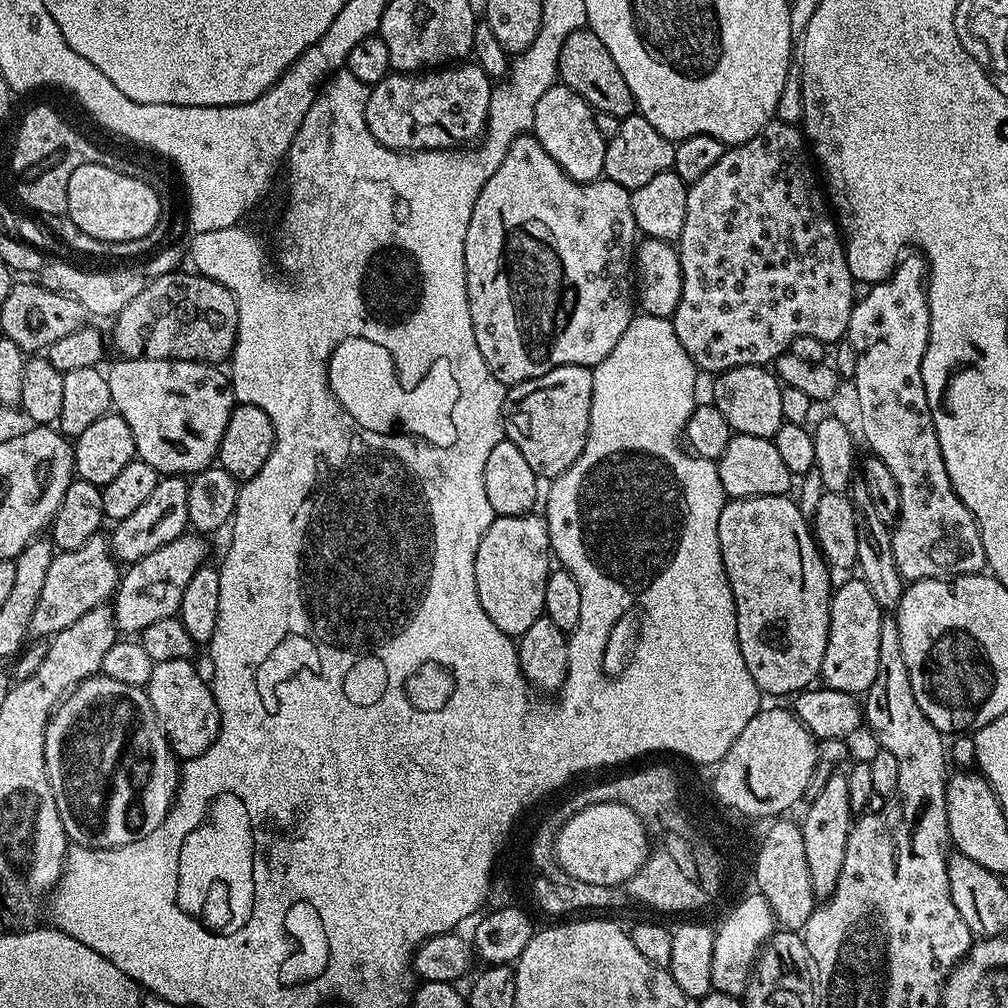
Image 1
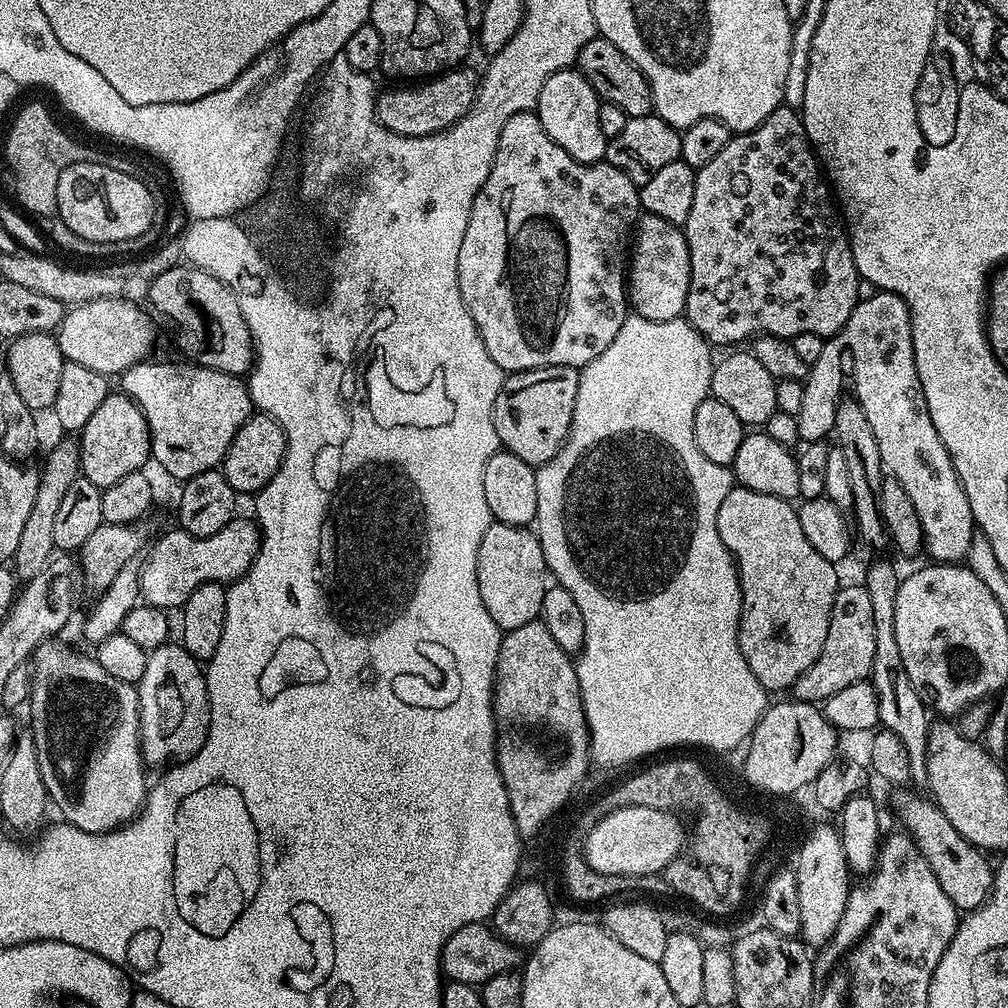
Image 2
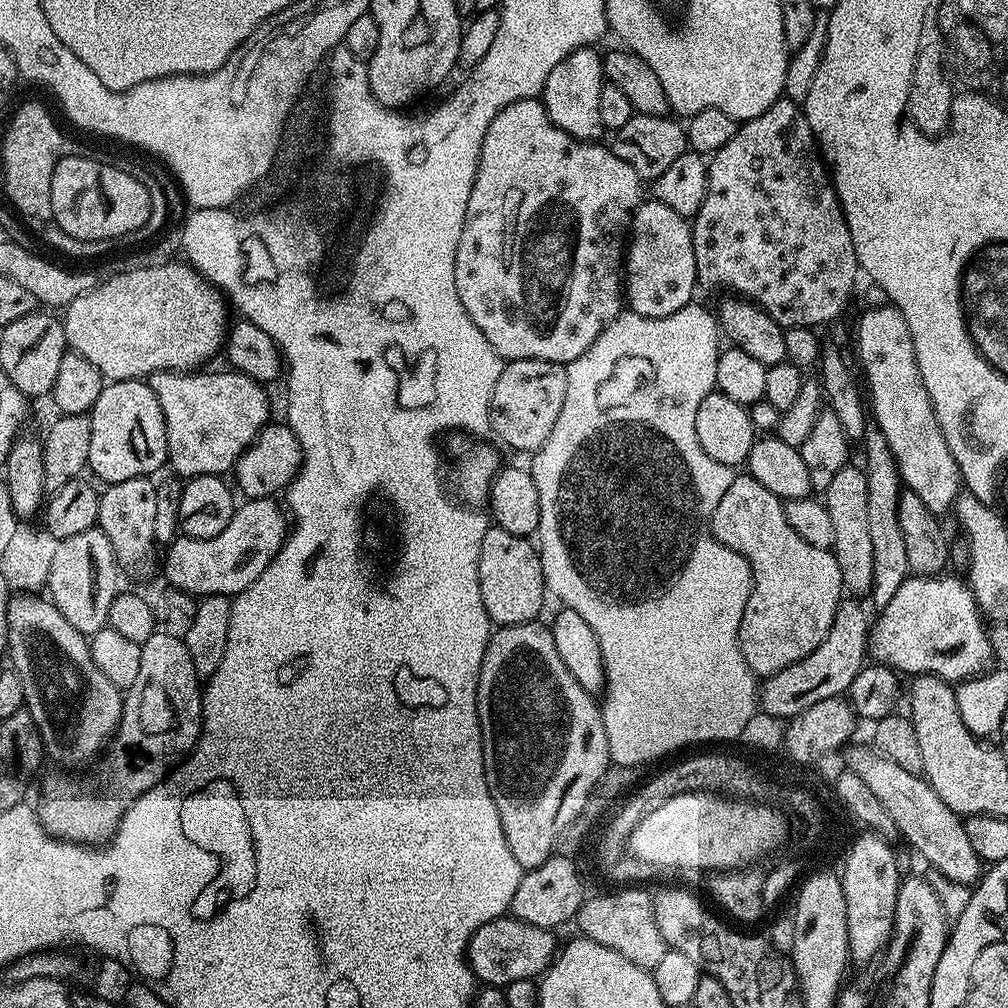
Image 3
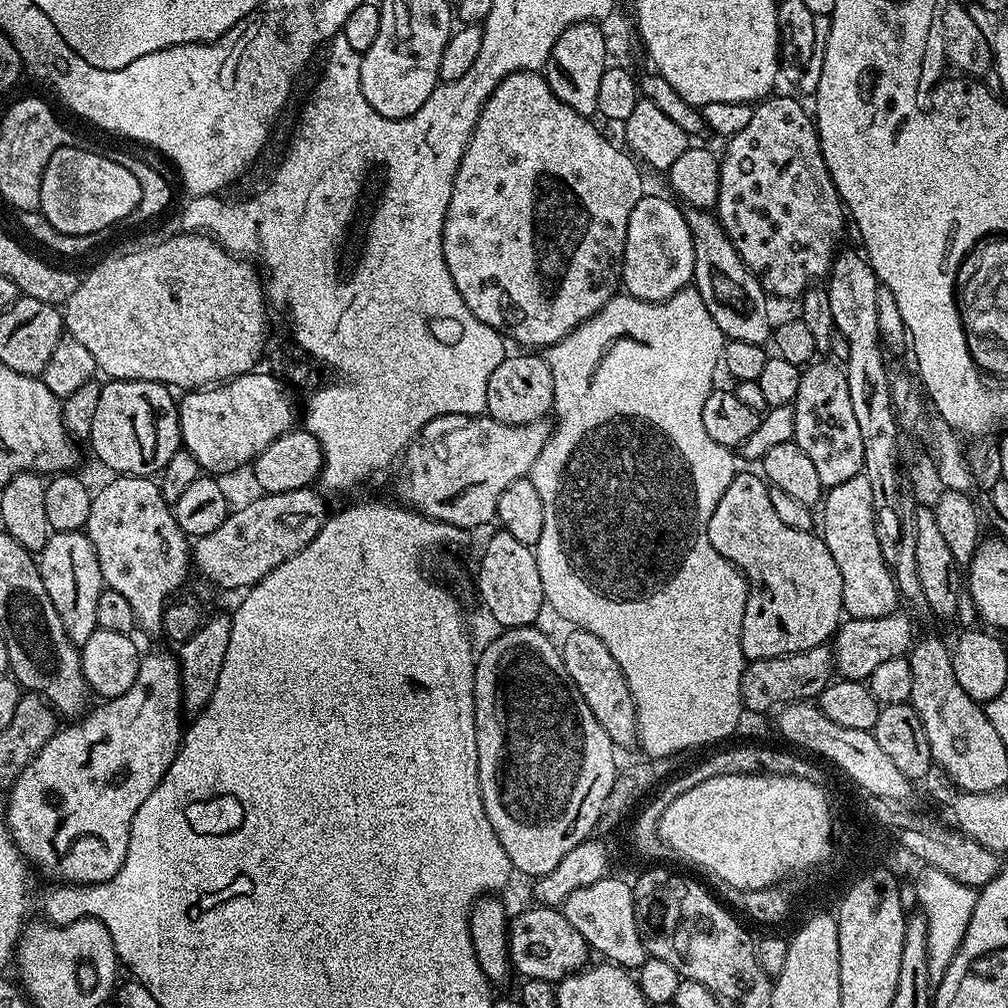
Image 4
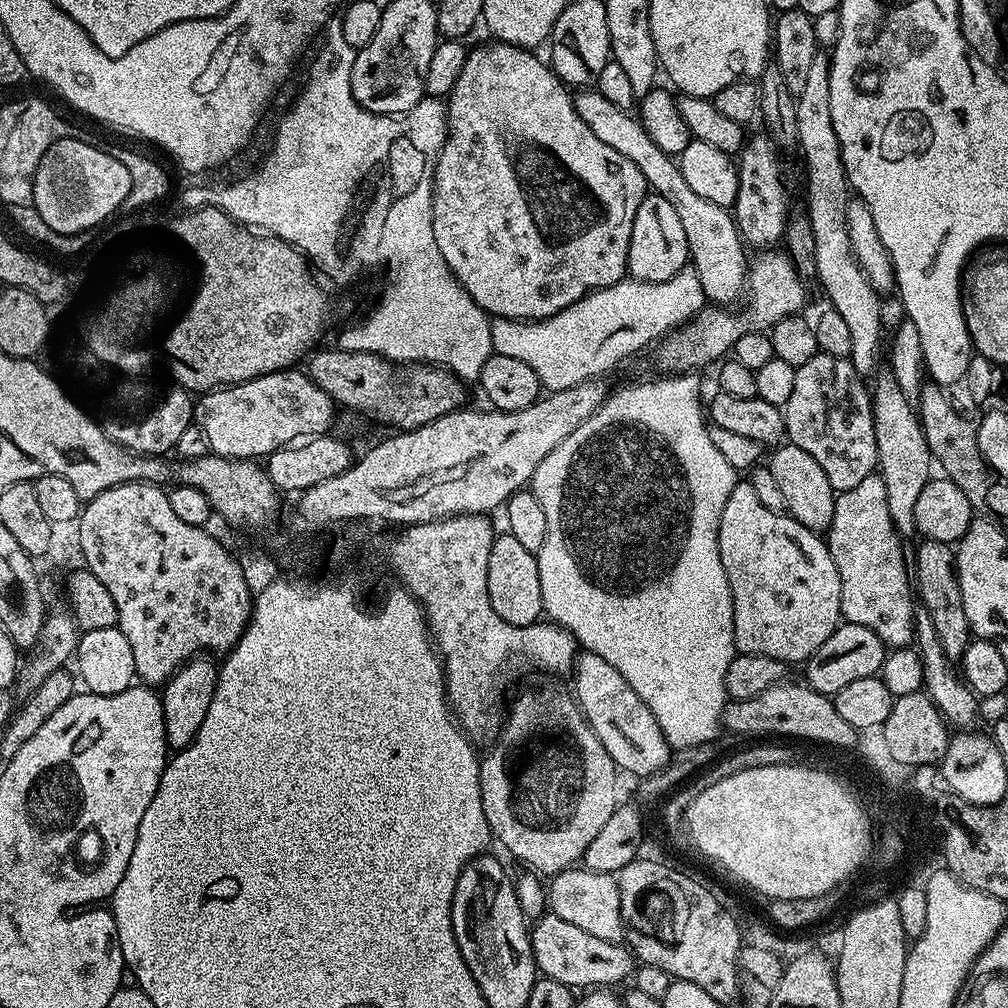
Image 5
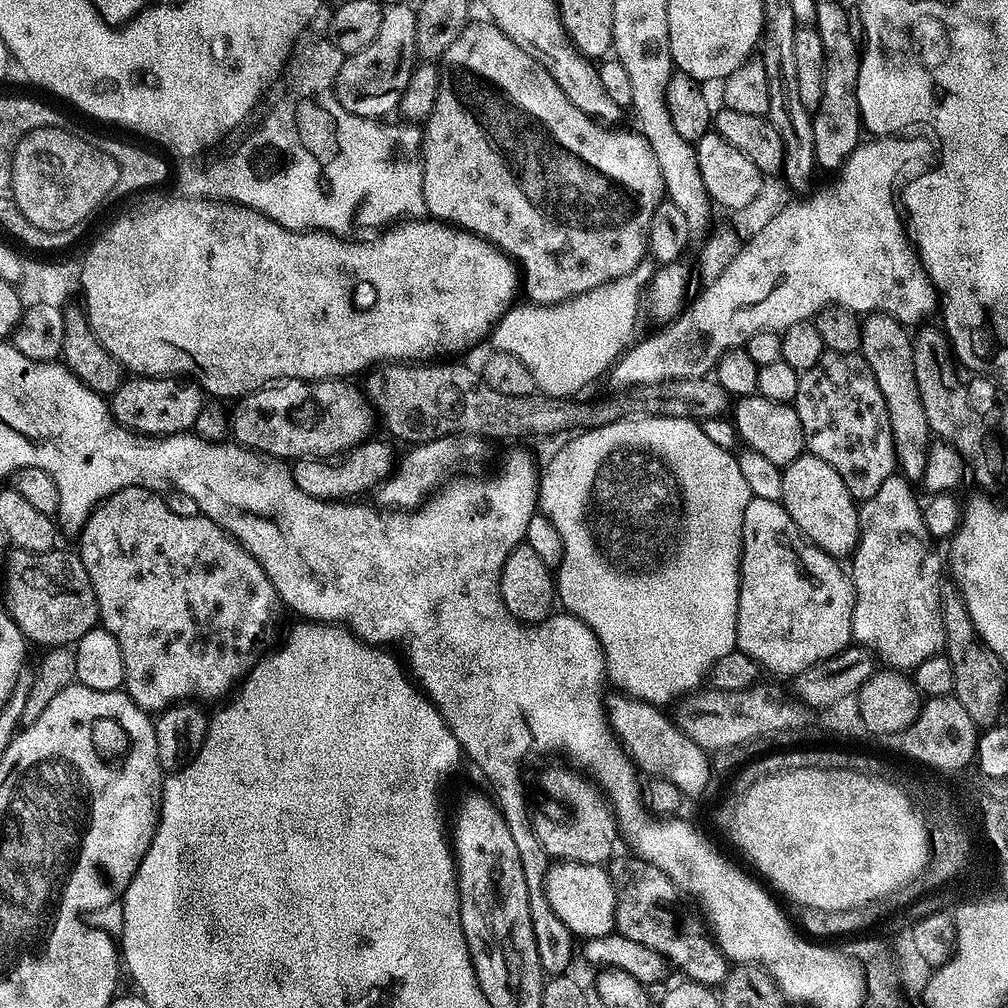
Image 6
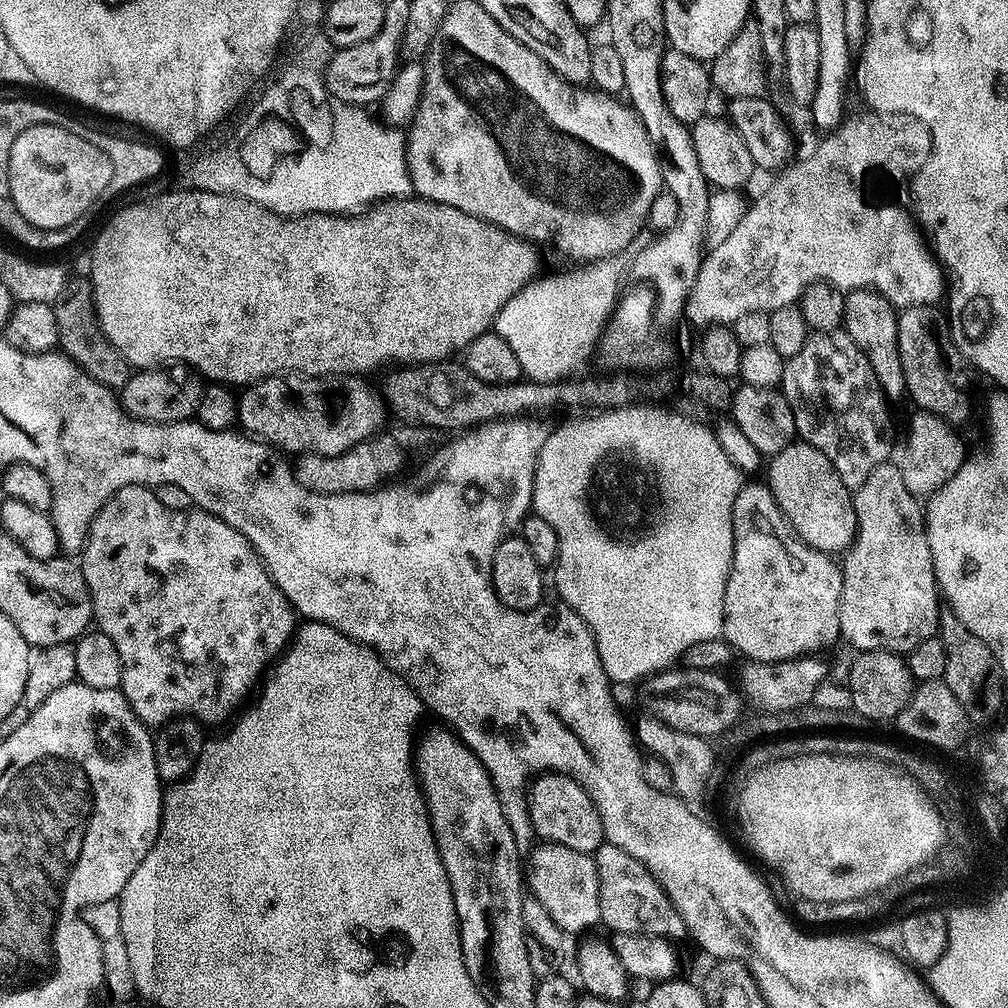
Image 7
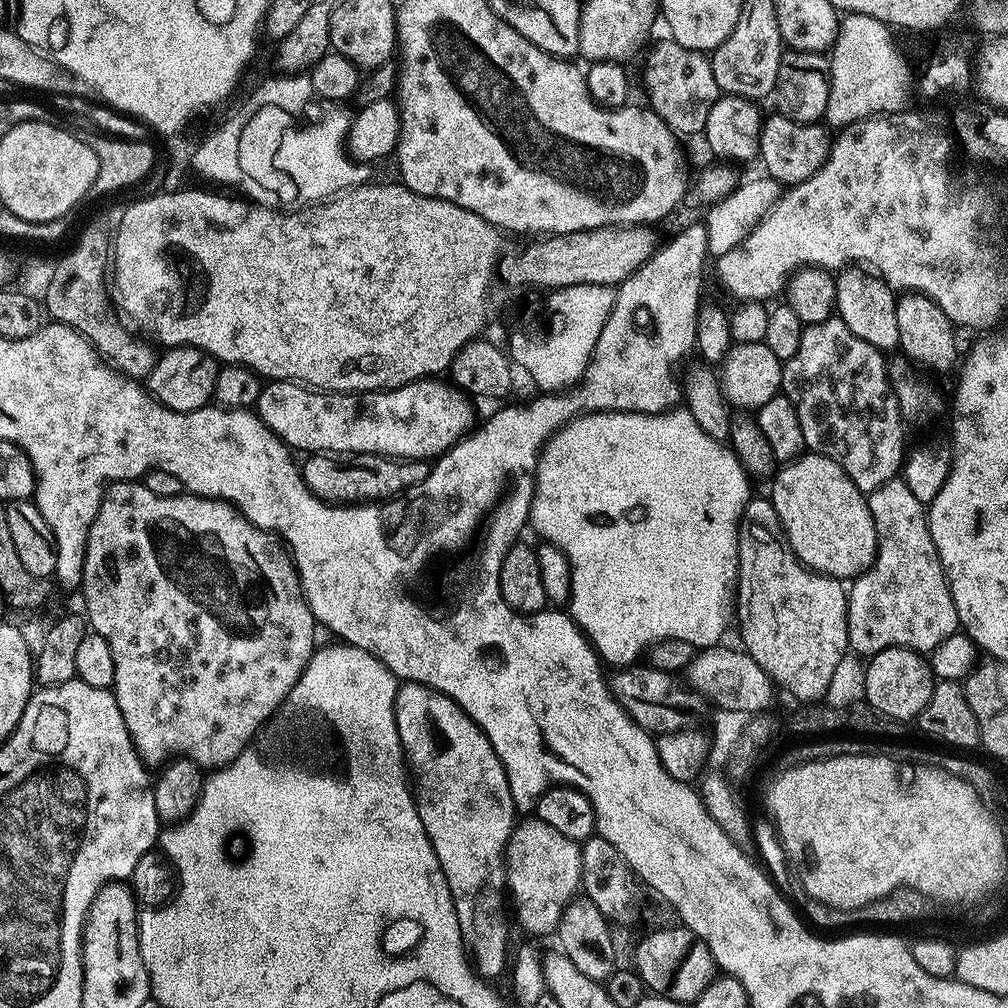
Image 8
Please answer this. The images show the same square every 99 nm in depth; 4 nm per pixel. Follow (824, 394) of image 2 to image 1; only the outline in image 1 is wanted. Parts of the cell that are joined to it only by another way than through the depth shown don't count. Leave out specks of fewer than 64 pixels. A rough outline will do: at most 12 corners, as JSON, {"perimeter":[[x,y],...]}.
{"perimeter":[[928,261],[855,301],[867,451],[898,482],[905,581],[985,571],[922,382]]}

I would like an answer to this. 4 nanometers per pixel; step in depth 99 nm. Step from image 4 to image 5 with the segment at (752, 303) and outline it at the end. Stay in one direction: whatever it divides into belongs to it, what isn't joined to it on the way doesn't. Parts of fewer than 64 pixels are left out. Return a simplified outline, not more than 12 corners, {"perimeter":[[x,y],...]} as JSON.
{"perimeter":[[595,89],[582,122],[630,158],[685,231],[705,297],[746,292],[746,244],[731,211],[699,197],[635,115]]}

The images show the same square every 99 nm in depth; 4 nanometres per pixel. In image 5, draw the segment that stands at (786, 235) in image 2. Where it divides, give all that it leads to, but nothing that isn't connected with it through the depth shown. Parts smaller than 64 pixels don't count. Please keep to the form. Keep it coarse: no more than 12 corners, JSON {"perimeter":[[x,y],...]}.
{"perimeter":[[768,136],[738,153],[736,231],[749,245],[783,241],[788,188]]}

